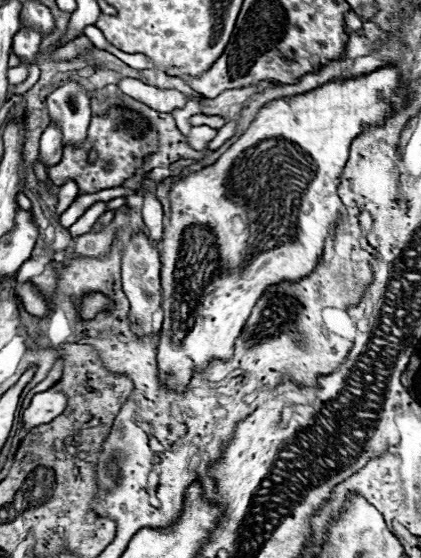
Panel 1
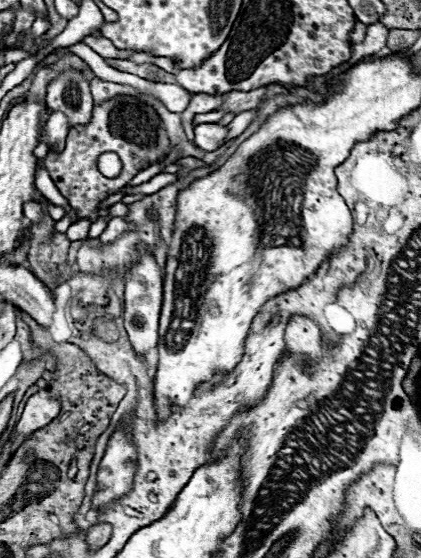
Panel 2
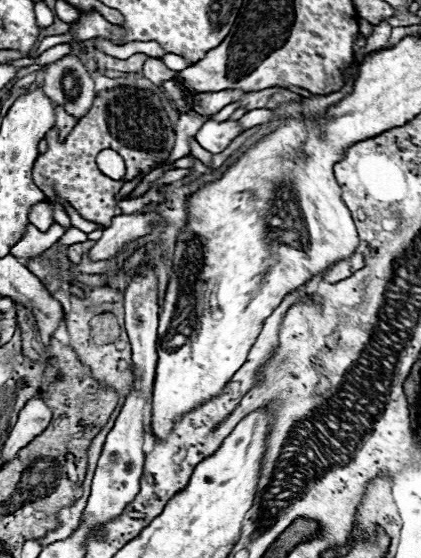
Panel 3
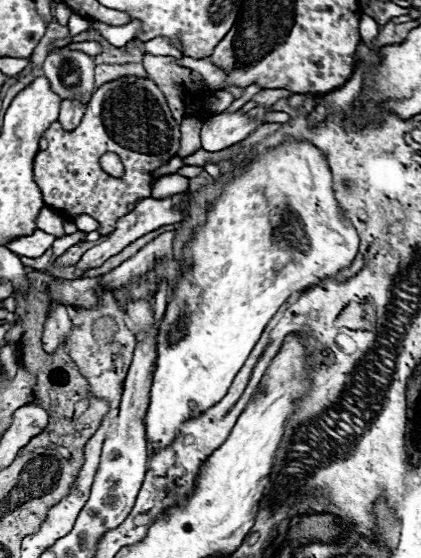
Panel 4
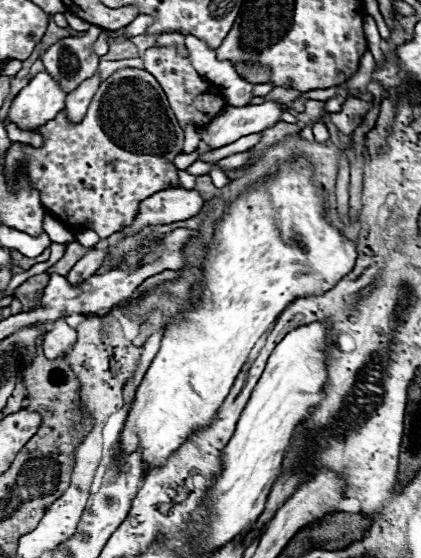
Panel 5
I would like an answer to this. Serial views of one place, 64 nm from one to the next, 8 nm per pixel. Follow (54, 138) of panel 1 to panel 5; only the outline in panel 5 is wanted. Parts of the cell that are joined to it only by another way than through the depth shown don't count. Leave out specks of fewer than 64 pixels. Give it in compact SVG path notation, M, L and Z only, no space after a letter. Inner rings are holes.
M92 76L90 80L86 80L84 84L80 84L72 94L66 96L66 118L68 122L80 122L86 114L86 108L94 96L94 92L98 90L98 76Z

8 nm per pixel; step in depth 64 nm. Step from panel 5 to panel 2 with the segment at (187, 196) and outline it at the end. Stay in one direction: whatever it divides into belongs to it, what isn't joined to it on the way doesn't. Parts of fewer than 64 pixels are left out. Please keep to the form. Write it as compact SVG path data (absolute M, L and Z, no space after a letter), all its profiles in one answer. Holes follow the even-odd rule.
M112 218L112 220L108 222L108 226L106 226L106 230L102 232L100 240L102 240L102 242L112 242L114 238L118 238L122 232L126 232L126 230L130 230L130 228L132 228L132 226L126 224L122 218Z

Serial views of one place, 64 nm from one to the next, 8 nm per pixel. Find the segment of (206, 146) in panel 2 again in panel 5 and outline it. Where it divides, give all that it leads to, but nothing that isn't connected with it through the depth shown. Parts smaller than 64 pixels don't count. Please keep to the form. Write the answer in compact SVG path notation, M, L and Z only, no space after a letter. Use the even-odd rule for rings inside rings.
M264 102L258 106L226 106L208 126L202 128L202 142L220 148L242 136L258 134L280 122L280 104Z

